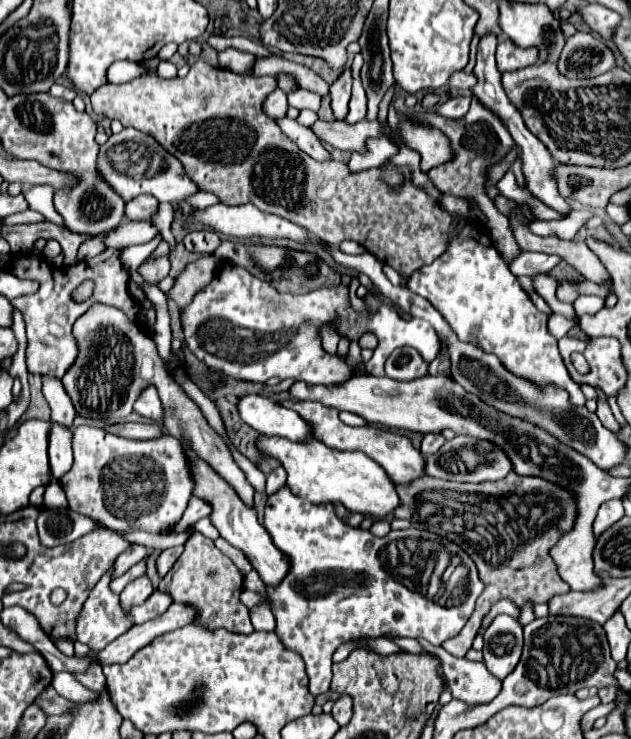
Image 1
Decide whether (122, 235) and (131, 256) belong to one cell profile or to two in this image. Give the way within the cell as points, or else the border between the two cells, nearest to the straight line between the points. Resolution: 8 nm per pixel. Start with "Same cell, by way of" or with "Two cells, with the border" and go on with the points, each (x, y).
Two cells, with the border (122, 249), (150, 242), (160, 232)

